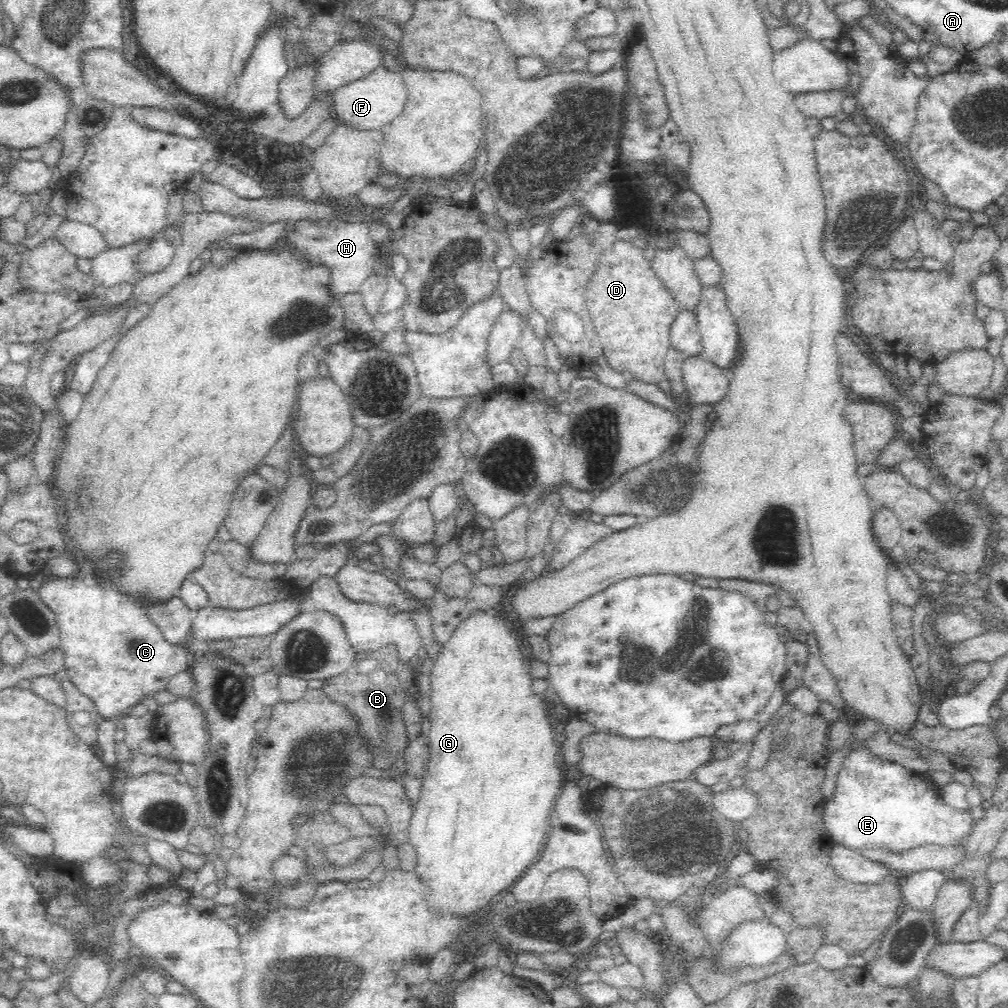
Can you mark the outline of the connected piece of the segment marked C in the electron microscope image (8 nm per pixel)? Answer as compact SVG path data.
M47 575L38 592L40 598L56 615L61 638L60 647L69 658L65 662L67 678L82 691L82 694L89 696L96 703L102 718L127 714L144 698L164 690L173 676L191 670L190 645L175 645L168 642L147 612L118 590L102 588L85 576L59 578Z

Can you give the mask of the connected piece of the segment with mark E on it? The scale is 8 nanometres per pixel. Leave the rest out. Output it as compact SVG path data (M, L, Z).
M865 748L853 750L840 769L834 796L825 802L823 810L824 829L828 830L832 844L846 848L892 848L908 850L920 844L952 844L958 838L965 838L972 830L969 812L960 812L948 808L946 804L938 806L938 801L926 792L922 781L909 769L892 761L884 760Z

